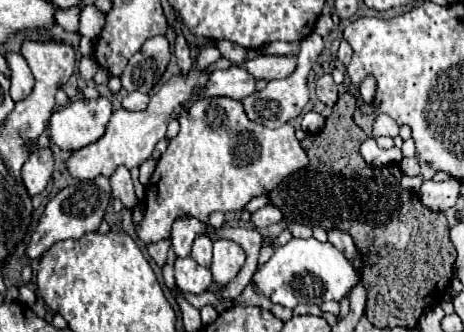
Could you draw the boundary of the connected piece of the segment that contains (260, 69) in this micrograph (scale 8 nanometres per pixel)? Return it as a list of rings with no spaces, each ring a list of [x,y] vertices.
[[[259,54],[253,60],[245,60],[243,68],[255,78],[255,80],[275,80],[275,78],[285,78],[293,72],[295,66],[295,56],[269,56],[269,54]]]

